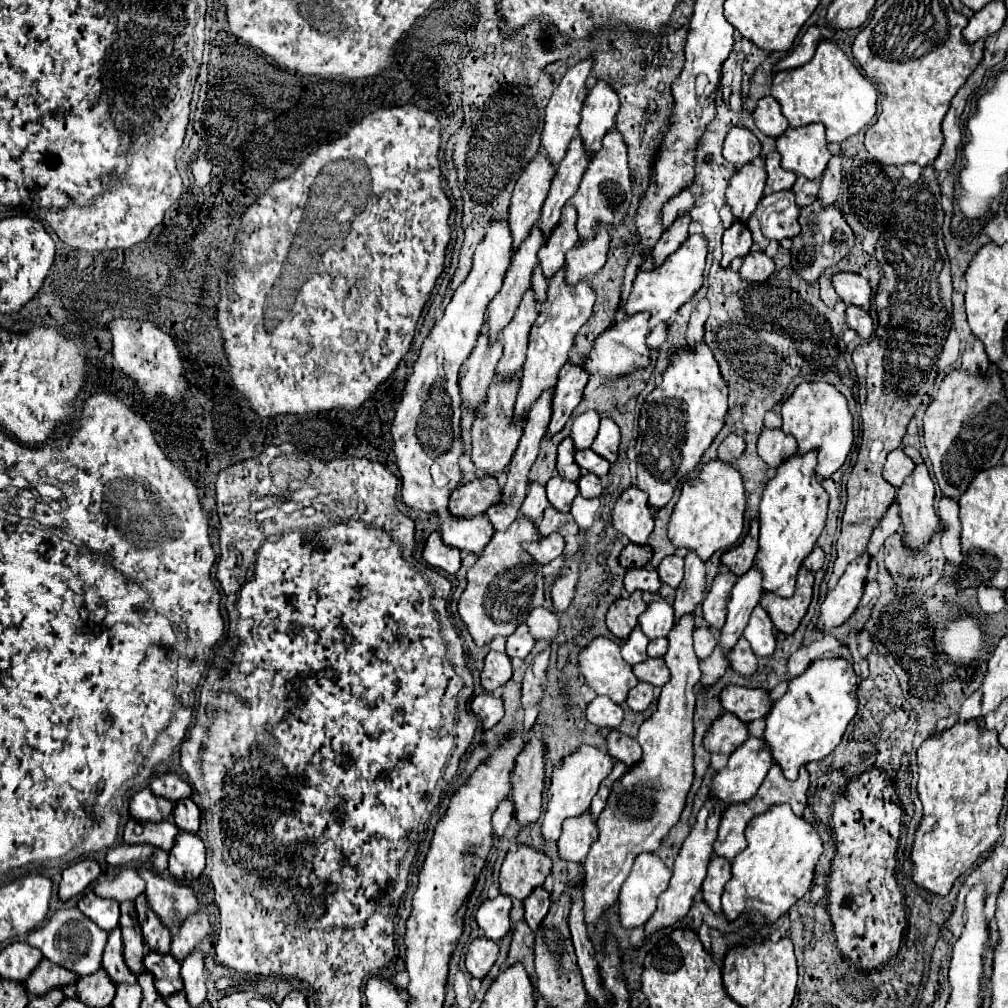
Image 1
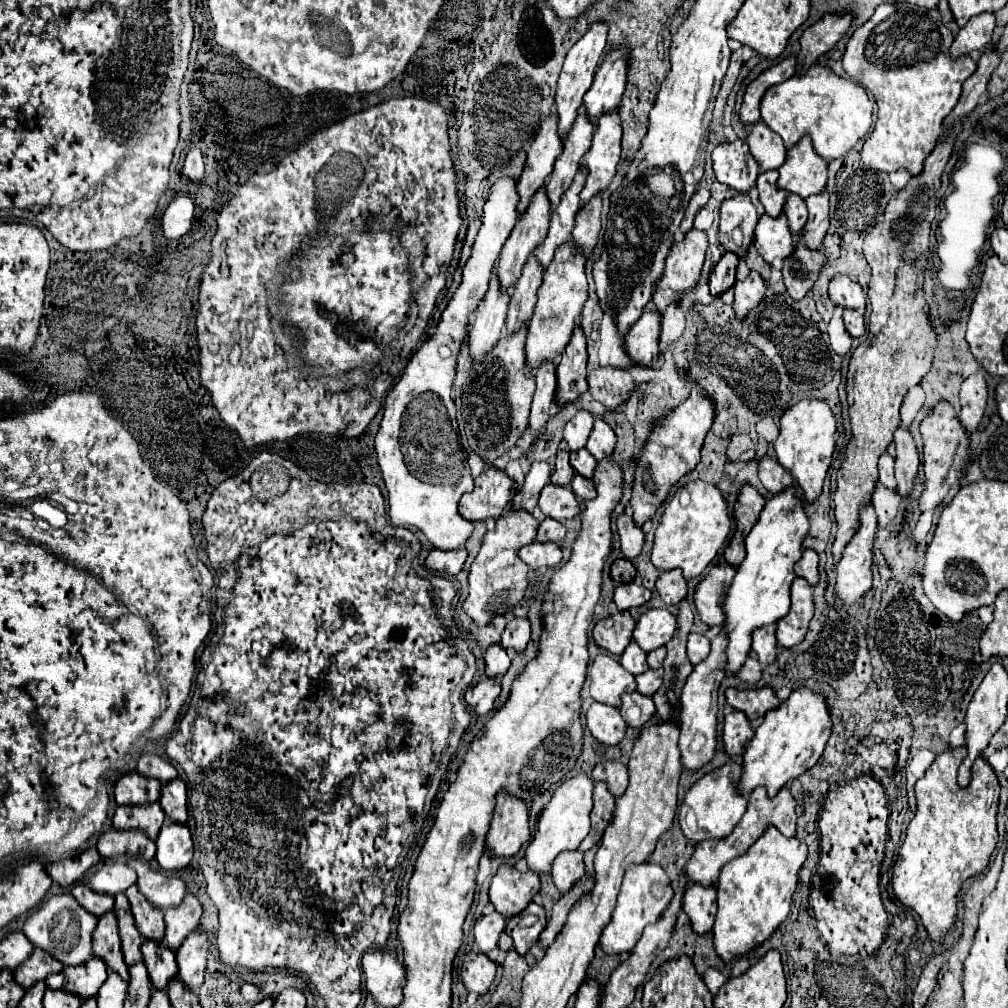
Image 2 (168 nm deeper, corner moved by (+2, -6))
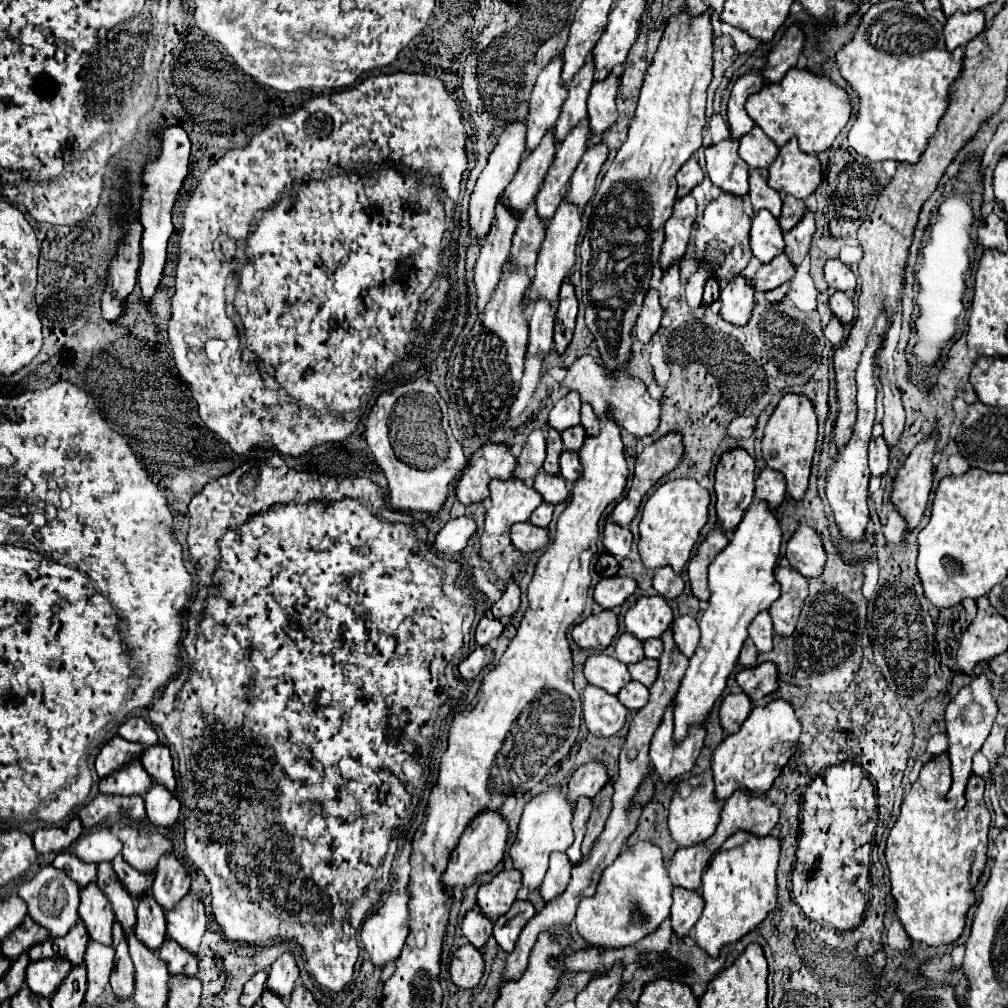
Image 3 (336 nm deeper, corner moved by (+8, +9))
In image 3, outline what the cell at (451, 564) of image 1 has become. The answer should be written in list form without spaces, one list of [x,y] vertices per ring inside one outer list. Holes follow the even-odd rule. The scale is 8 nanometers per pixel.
[[[460,516],[460,518],[452,518],[446,522],[446,526],[436,534],[434,540],[434,550],[454,556],[458,552],[464,550],[464,546],[468,544],[468,538],[476,532],[476,522],[468,516]]]

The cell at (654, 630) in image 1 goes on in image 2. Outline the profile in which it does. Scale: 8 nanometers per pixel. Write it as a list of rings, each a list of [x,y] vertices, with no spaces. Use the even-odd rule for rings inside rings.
[[[648,609],[636,623],[634,641],[648,653],[666,645],[676,631],[676,617],[666,609]]]

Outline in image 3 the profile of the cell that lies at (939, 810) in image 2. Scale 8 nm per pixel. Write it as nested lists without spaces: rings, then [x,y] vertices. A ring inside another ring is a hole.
[[[944,752],[924,764],[918,780],[912,784],[910,792],[904,796],[900,816],[886,840],[886,864],[890,870],[892,894],[898,904],[896,914],[914,942],[924,942],[930,946],[952,944],[962,934],[966,912],[974,904],[972,888],[984,870],[986,848],[988,848],[990,812],[982,798],[984,780],[976,774],[968,778],[966,806],[962,810],[948,806],[946,802],[948,790],[950,790],[950,760],[948,760],[948,752]]]

